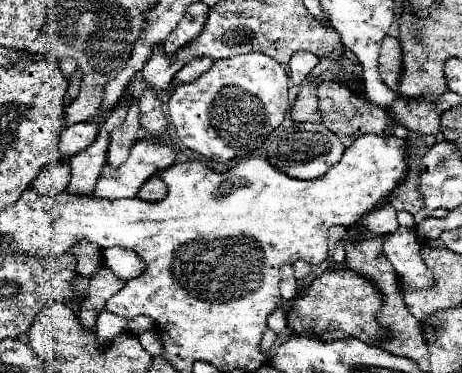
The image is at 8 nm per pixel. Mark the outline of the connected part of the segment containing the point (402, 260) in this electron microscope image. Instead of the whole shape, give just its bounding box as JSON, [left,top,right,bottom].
[383,228,433,288]

